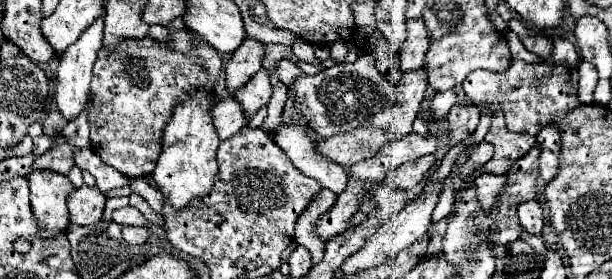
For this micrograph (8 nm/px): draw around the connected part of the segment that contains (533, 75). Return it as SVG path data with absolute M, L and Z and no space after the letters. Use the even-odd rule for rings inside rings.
M553 39L555 49L553 55L549 59L545 59L543 63L537 65L529 65L524 61L513 61L511 67L503 73L489 73L485 71L485 75L479 73L471 73L471 81L465 83L465 91L467 91L467 99L475 101L477 107L483 111L485 107L481 105L485 97L491 97L497 89L513 89L509 95L509 99L505 103L501 103L501 107L505 109L505 121L507 121L507 129L515 131L515 133L531 133L537 135L543 127L551 125L551 121L565 117L567 113L571 113L575 107L579 107L577 101L577 69L579 69L579 55L573 47L573 43L569 43L567 39ZM547 61L555 63L555 71L547 69ZM565 69L573 69L569 73L563 73Z

